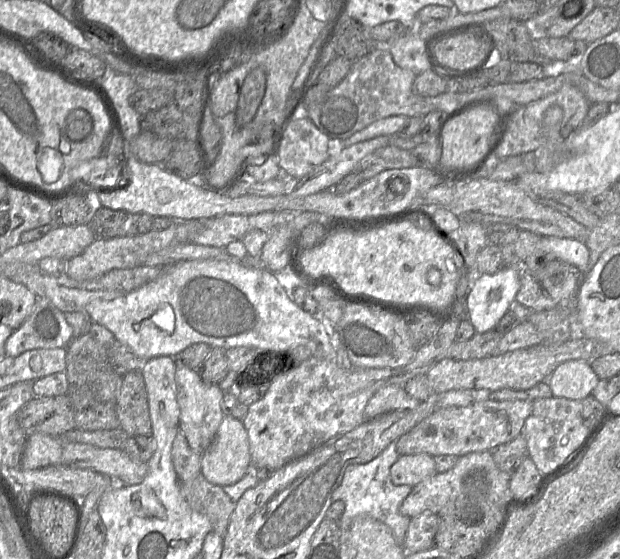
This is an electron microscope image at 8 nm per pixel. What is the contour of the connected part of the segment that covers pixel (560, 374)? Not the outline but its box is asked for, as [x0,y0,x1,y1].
[546,359,599,401]

